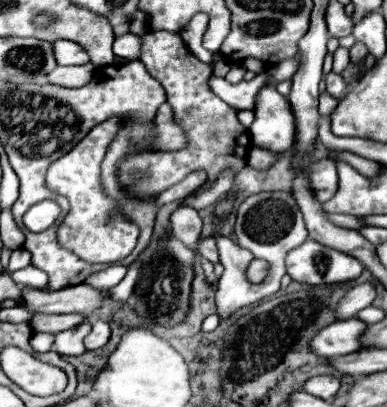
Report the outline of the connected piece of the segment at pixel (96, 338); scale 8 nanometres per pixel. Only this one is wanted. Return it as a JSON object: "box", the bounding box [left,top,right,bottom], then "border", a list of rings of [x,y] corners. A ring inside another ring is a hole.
{"box":[84,321,110,349],"border":[[[94,321],[92,323],[92,331],[88,333],[88,337],[84,339],[86,349],[100,349],[108,343],[110,339],[110,327],[106,321]]]}

